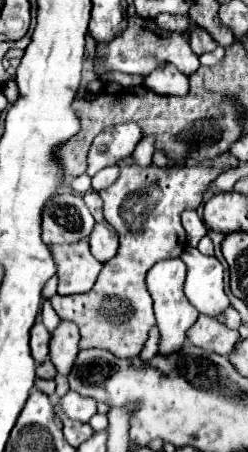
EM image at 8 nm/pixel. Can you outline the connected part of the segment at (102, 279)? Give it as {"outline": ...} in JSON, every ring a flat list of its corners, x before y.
{"outline":[[129,156,119,162,119,170,119,178,99,194,103,198,105,220,117,230,119,252,125,254,117,254,103,264,103,270,91,292,73,296,55,294,51,304,61,320,71,320,79,326,81,348,105,348,119,358,133,358,143,350,147,334,155,326,153,302,145,286,147,270,161,258,177,258,183,252,187,238,179,220,181,212,199,208,209,182,231,168,207,164,173,164,161,168,155,164,135,166]]}

